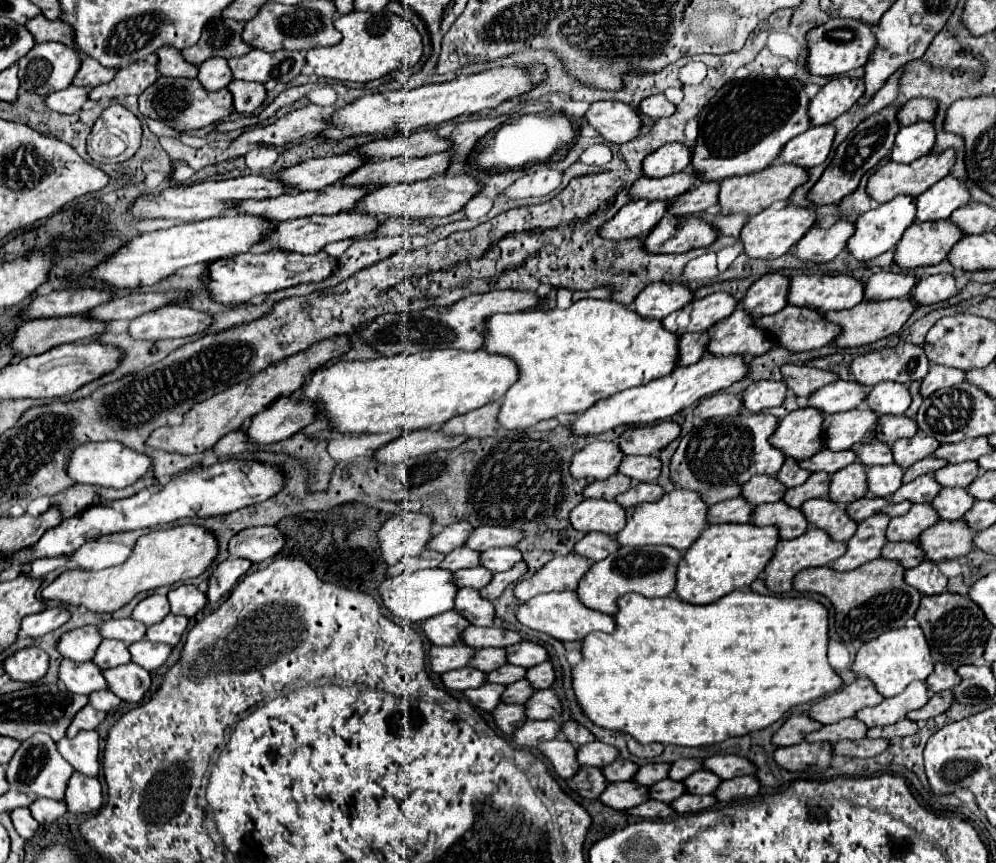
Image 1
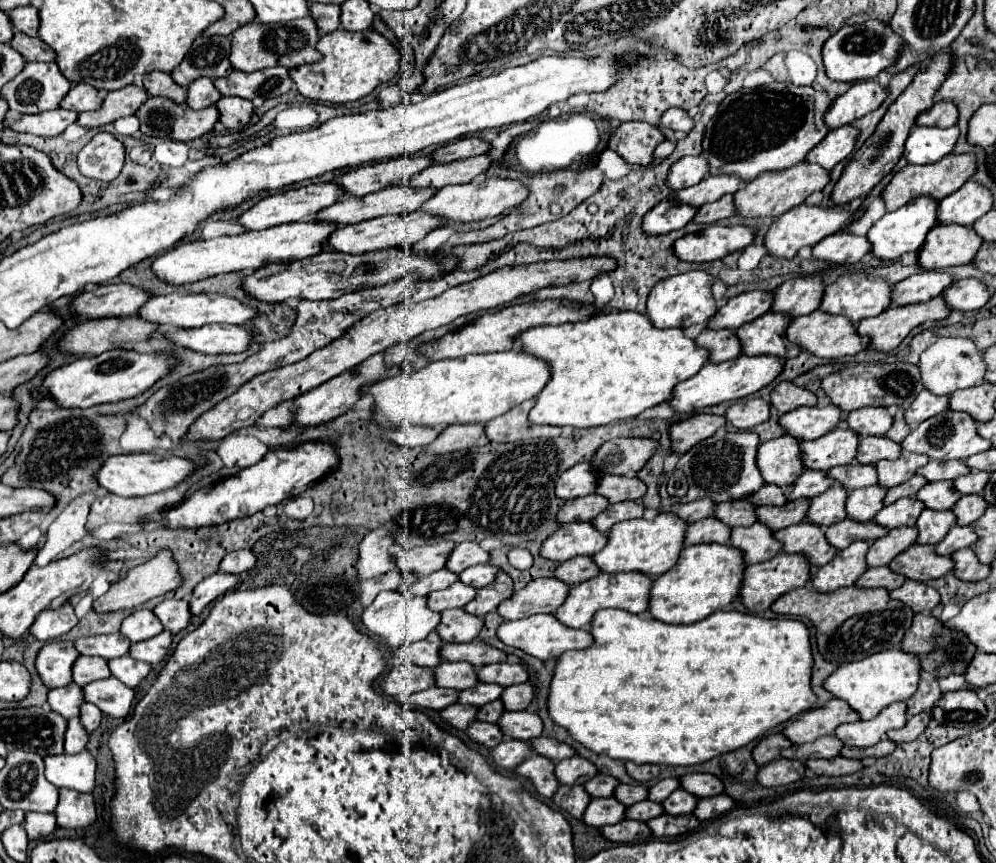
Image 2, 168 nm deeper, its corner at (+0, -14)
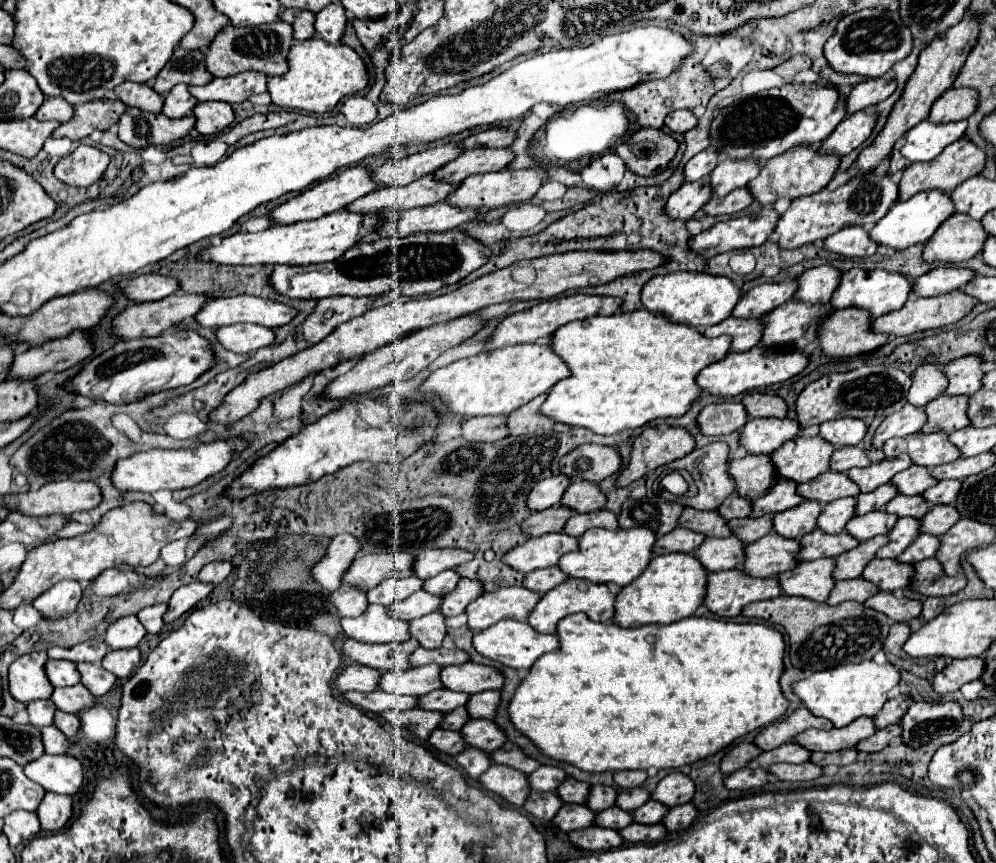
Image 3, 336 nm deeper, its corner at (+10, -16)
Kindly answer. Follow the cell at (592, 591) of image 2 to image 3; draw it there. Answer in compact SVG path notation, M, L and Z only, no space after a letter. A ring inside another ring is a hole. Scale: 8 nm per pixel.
M565 580L563 584L551 588L549 592L545 592L541 596L541 600L537 602L537 606L533 608L533 612L529 614L527 622L533 630L541 632L541 634L555 634L553 628L557 628L557 622L569 614L577 614L577 612L583 612L587 614L589 620L595 620L595 622L611 622L613 618L613 608L615 604L615 590L611 588L601 588L601 584L589 584L589 580Z

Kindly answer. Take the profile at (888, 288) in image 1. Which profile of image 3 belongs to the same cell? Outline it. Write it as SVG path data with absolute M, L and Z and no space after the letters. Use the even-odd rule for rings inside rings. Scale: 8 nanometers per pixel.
M939 266L929 270L925 276L917 278L913 284L913 296L937 296L937 294L947 294L953 290L963 288L967 282L971 282L977 274L969 268L959 268L959 266Z

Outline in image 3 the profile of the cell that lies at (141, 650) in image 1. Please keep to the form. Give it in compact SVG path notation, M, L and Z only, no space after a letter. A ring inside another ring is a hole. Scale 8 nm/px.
M81 662L77 664L77 672L81 676L81 684L91 692L91 696L97 696L97 698L107 694L117 682L117 678L111 676L111 672L105 672L99 664Z

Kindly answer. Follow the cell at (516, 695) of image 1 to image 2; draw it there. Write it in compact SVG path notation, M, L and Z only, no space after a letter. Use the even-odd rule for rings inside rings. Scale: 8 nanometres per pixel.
M495 700L495 702L489 702L487 706L479 708L479 714L477 714L477 720L485 720L485 722L499 722L499 718L503 716L505 712L505 706L501 700Z

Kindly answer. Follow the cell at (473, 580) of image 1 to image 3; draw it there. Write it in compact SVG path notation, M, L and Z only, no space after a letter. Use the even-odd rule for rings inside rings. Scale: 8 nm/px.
M415 592L409 598L395 602L389 606L389 616L397 618L397 620L415 620L421 618L425 614L431 614L437 610L437 604L441 604L441 598L437 596L429 596L427 592Z

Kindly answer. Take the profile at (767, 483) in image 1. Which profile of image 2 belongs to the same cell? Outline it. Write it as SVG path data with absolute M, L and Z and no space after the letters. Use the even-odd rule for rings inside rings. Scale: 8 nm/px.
M731 500L731 502L723 502L717 504L715 508L715 518L723 520L729 526L751 526L753 522L757 522L757 514L755 514L755 504L751 504L749 500Z

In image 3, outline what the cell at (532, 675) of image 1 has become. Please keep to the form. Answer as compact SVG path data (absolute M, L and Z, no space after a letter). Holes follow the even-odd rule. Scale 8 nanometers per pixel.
M479 692L469 696L465 708L469 718L483 718L483 720L491 720L495 716L495 708L499 704L499 692Z

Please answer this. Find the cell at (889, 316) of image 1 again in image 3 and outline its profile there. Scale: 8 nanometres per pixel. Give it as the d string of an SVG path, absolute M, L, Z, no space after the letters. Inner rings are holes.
M953 290L949 294L941 294L941 296L933 296L933 298L917 298L917 300L907 300L907 304L901 310L883 314L879 318L873 320L871 328L875 332L885 332L891 338L895 336L909 336L913 332L923 332L923 330L931 330L931 328L943 328L949 324L959 322L963 316L967 316L975 306L979 304L977 298L965 294L963 290Z

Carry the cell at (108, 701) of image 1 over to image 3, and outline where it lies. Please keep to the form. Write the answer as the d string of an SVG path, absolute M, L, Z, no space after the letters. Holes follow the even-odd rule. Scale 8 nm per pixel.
M55 712L55 718L53 718L53 724L67 736L71 738L77 730L79 730L79 716L77 714L65 714L65 712Z

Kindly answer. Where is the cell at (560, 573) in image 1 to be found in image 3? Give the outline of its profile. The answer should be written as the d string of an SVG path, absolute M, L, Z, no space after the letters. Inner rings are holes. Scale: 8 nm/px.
M521 586L499 588L495 592L483 592L477 600L473 600L465 614L469 618L467 628L471 632L481 632L503 618L511 620L527 620L529 612L535 608L541 594L529 592Z

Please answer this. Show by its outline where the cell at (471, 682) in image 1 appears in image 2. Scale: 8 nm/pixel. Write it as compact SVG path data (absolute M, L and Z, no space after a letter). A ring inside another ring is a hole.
M433 686L431 690L423 690L419 694L411 694L407 698L407 702L413 708L435 708L435 710L443 710L445 706L451 706L457 700L459 700L459 690L439 688L439 686Z

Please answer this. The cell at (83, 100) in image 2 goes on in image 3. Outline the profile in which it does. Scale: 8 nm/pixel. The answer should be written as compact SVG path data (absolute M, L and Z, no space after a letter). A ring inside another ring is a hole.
M45 98L45 102L35 114L37 120L57 120L57 122L67 122L71 116L73 116L73 106L57 98Z

